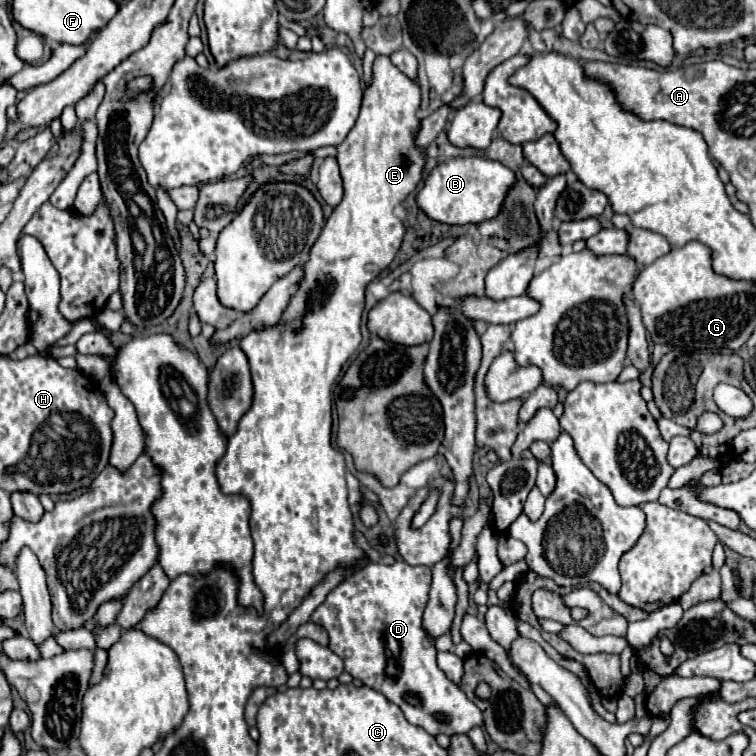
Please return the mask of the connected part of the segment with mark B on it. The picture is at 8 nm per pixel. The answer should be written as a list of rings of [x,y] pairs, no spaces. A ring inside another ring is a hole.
[[[458,157],[440,163],[428,177],[422,191],[416,195],[418,207],[434,221],[448,225],[468,225],[494,219],[508,195],[516,185],[516,175],[512,169],[498,161],[484,157]]]

